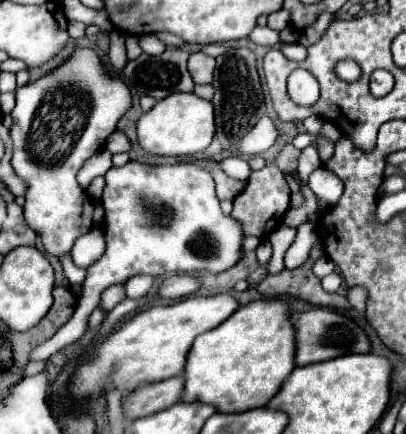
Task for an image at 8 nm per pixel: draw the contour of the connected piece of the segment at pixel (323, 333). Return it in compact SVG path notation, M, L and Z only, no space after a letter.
M313 308L309 312L299 314L297 320L293 320L293 328L295 328L295 366L307 366L313 362L323 362L353 352L369 352L367 334L351 318L341 316L337 312L327 312L327 308Z

